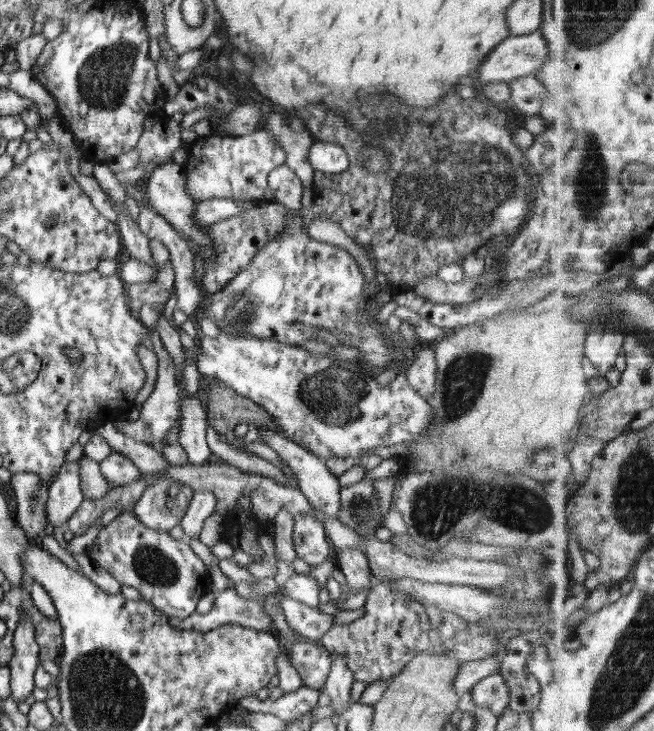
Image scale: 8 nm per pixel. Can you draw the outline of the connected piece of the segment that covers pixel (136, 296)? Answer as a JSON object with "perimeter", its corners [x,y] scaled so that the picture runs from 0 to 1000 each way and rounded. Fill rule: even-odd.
{"perimeter":[[[248,367],[248,372],[242,372],[235,386],[193,390],[193,402],[199,412],[217,410],[219,415],[229,416],[232,421],[242,421],[245,412],[254,416],[258,410],[266,384],[263,378]]]}

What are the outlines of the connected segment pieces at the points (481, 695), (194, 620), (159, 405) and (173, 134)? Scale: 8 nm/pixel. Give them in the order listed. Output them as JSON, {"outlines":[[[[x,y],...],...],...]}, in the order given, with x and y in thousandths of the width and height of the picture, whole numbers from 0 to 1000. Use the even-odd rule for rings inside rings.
{"outlines":[[[[766,918],[737,927],[722,941],[722,958],[729,966],[748,969],[758,977],[774,973],[780,963],[780,943]]],[[[347,804],[332,817],[318,839],[297,837],[281,847],[260,844],[260,854],[269,859],[309,866],[327,863],[343,854],[359,854],[414,865],[416,845],[390,818],[375,821],[355,804]]],[[[232,451],[231,465],[235,473],[235,482],[242,490],[240,518],[237,520],[237,529],[220,550],[211,576],[206,576],[194,583],[187,584],[187,590],[209,602],[211,605],[220,605],[231,611],[237,611],[245,616],[246,611],[254,610],[251,595],[260,592],[260,587],[266,584],[272,569],[275,568],[275,516],[272,503],[265,495],[263,488],[254,479],[242,451]]],[[[240,164],[226,179],[220,179],[206,200],[211,224],[239,224],[239,228],[260,222],[260,213],[275,200],[278,182],[274,170],[257,164]]]]}

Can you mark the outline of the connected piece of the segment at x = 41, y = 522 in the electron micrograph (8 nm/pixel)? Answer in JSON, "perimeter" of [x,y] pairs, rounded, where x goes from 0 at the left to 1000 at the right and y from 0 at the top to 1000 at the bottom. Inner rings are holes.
{"perimeter":[[[40,646],[18,648],[15,669],[24,676],[28,698],[21,700],[21,714],[47,739],[69,726],[72,717],[69,688],[73,683],[73,666],[66,662],[61,650]]]}

